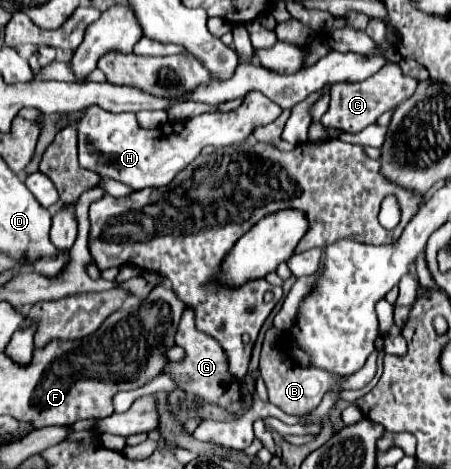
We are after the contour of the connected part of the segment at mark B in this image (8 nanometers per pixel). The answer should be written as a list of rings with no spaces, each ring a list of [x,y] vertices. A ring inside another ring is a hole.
[[[270,327],[266,331],[266,337],[264,337],[264,345],[262,345],[262,355],[260,355],[260,377],[264,379],[264,385],[268,389],[268,401],[276,407],[280,407],[284,413],[290,413],[290,415],[306,415],[310,413],[312,409],[316,409],[324,397],[326,391],[334,389],[334,387],[344,387],[344,389],[362,389],[366,383],[370,383],[370,379],[374,377],[376,373],[376,353],[374,351],[364,367],[352,375],[346,375],[346,377],[336,377],[334,373],[328,373],[326,369],[300,369],[298,365],[294,365],[286,353],[282,351],[282,343],[280,343],[280,331],[276,327]]]

